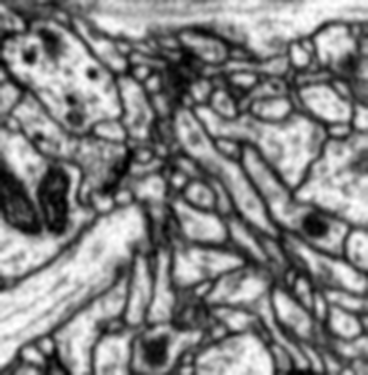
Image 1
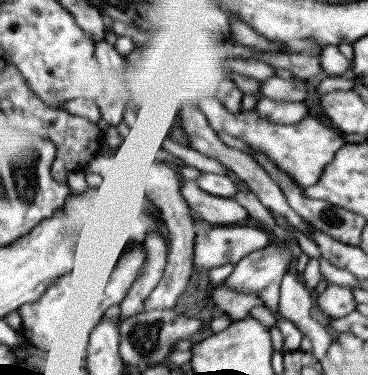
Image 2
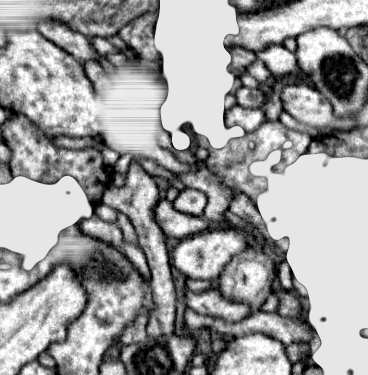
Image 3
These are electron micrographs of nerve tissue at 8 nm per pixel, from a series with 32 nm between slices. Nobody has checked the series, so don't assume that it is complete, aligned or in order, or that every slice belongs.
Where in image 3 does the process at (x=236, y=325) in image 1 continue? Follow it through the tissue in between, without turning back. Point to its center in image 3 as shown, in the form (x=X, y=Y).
(x=210, y=304)

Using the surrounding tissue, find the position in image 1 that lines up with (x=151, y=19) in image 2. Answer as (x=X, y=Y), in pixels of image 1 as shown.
(x=166, y=46)

